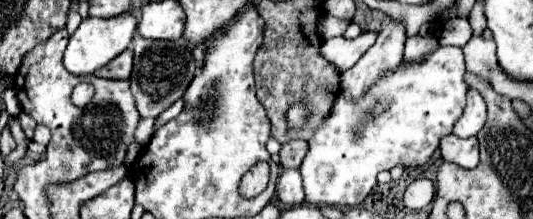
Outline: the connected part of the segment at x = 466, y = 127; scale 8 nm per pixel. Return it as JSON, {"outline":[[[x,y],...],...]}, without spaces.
{"outline":[[[469,88],[465,112],[463,112],[463,116],[457,120],[453,134],[457,134],[459,138],[477,136],[477,132],[485,126],[485,120],[487,120],[485,100],[483,100],[483,96],[481,96],[477,90]]]}

